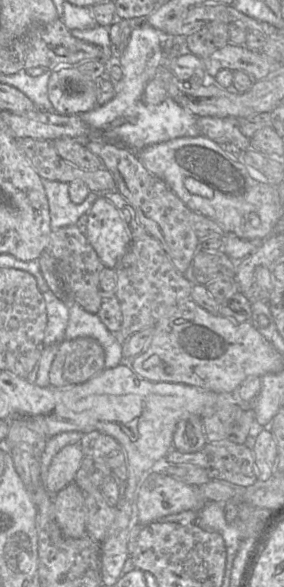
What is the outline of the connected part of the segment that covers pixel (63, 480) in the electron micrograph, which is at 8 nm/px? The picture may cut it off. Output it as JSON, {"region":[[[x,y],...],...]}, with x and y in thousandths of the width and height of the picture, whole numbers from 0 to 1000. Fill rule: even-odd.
{"region":[[[278,755],[222,761],[173,792],[158,828],[183,843],[197,843],[246,823],[261,823],[271,802],[299,779]]]}

